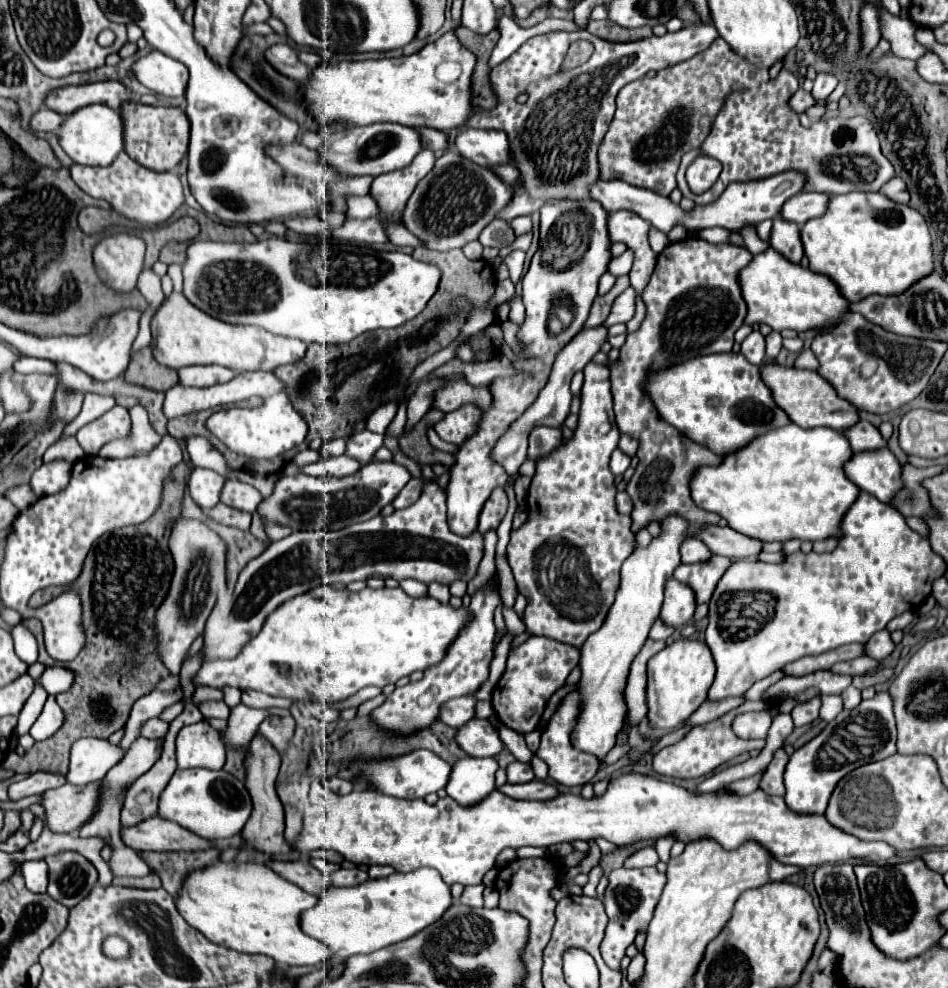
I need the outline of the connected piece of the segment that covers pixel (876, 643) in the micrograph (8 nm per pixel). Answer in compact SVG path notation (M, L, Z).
M881 630L881 632L877 632L877 636L871 636L871 640L865 644L865 656L881 662L893 652L893 648L895 648L895 644L889 636L889 630Z

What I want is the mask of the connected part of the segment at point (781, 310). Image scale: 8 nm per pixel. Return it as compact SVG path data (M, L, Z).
M771 246L757 256L737 274L741 284L741 296L749 308L745 324L767 324L773 330L781 332L785 328L805 332L805 330L823 330L847 310L847 300L841 298L839 288L827 276L819 276L801 264L793 264L779 256Z

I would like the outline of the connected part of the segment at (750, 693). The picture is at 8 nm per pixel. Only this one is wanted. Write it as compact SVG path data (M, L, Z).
M773 672L771 676L759 680L751 690L747 690L747 692L743 694L743 700L761 700L761 694L763 694L775 680L779 680L779 678L783 678L783 676L785 676L783 672Z

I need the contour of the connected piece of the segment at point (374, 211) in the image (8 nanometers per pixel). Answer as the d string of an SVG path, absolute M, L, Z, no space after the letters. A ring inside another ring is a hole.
M371 195L361 196L345 196L347 200L347 212L351 218L373 218L373 216L381 216L376 201Z

